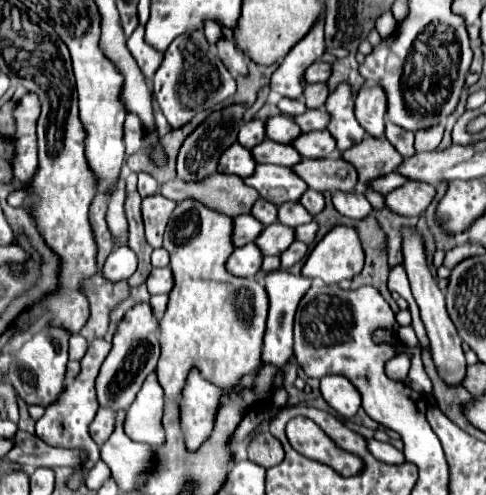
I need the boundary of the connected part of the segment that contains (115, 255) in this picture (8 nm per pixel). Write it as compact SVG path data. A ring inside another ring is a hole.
M123 246L121 250L113 250L109 254L109 258L105 260L101 274L105 280L109 282L119 282L119 280L127 280L137 268L137 258L131 252L129 246Z

